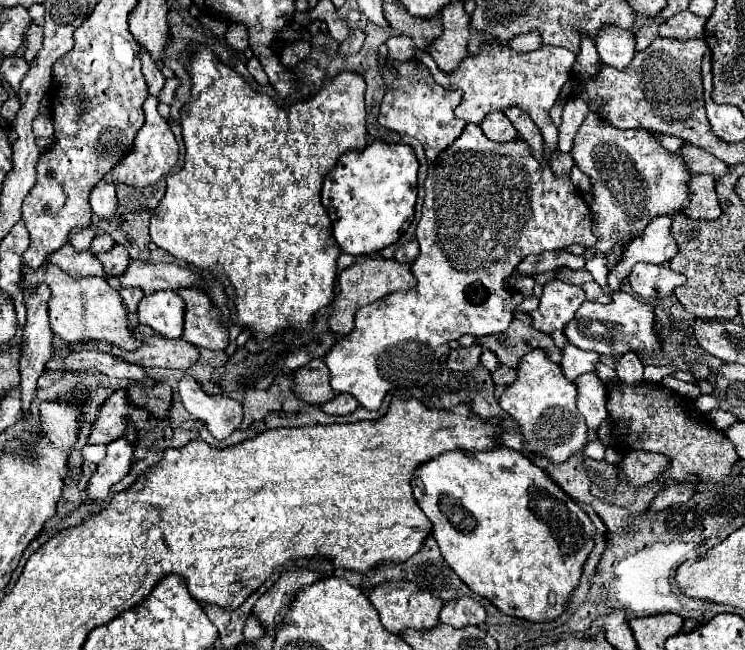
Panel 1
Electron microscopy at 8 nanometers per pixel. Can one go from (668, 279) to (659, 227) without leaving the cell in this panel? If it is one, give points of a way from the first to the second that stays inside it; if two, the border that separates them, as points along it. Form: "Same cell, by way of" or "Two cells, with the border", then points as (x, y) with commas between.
Two cells, with the border (627, 281), (628, 276), (632, 271), (632, 268), (634, 268), (636, 264), (669, 264)

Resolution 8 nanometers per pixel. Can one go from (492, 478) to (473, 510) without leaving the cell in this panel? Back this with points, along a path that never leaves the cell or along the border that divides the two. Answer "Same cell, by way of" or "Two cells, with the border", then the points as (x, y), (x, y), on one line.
Same cell, by way of (486, 496)

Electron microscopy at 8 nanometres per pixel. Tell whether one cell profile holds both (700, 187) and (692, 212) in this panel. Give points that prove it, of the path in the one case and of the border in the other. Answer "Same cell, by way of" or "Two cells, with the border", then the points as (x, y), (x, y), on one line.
Same cell, by way of (697, 199)

